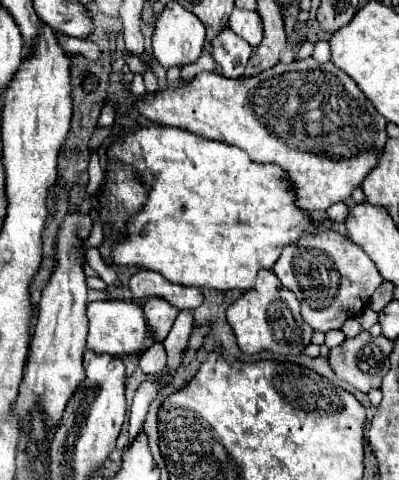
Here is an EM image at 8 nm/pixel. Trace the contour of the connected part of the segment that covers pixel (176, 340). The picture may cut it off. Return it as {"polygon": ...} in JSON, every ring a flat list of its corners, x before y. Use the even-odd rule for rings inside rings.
{"polygon":[[180,311,170,335,164,339,164,349,168,353,168,371,174,371,182,361,182,351,186,349,186,341,192,333,192,313]]}

